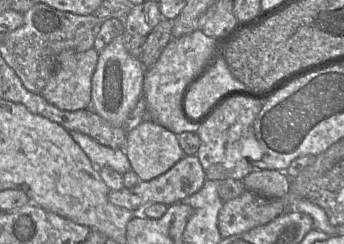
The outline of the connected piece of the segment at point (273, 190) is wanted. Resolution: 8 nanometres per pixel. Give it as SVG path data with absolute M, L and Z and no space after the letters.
M256 170L242 182L246 189L269 198L285 198L290 190L291 178L278 170Z

